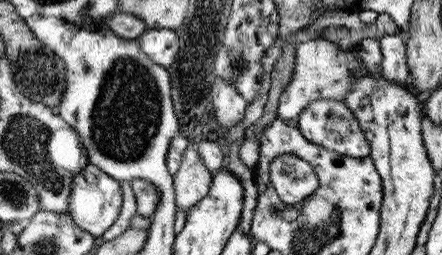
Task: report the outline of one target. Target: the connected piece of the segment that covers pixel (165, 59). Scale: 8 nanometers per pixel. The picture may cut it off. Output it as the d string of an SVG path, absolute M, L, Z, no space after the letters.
M147 29L137 39L142 51L152 59L154 63L165 68L174 63L179 47L179 41L175 30Z

